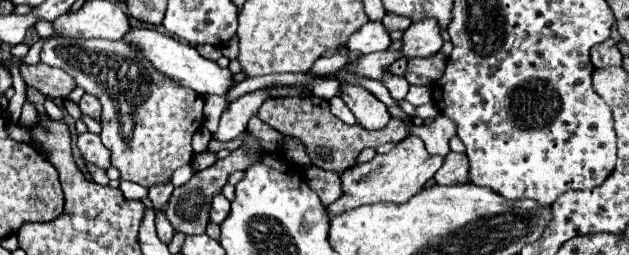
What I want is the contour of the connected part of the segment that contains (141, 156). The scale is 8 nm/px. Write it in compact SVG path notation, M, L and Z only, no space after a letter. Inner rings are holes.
M48 38L40 52L40 62L48 66L62 68L68 72L80 88L84 88L88 94L94 94L102 104L102 144L112 152L112 166L120 170L122 180L136 182L144 188L150 188L160 182L168 182L172 178L172 172L180 166L186 166L192 162L192 134L204 124L204 96L196 94L194 90L188 90L180 86L178 82L172 82L164 74L160 74L150 60L146 60L136 46L122 40L84 40L84 38ZM120 110L132 110L132 132L124 136L120 126Z

